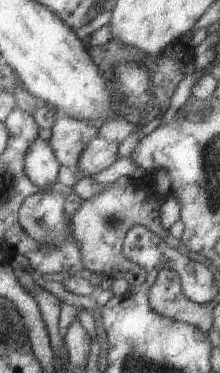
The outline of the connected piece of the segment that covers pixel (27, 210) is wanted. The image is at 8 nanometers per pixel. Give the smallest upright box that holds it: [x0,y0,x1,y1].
[18,189,69,248]

